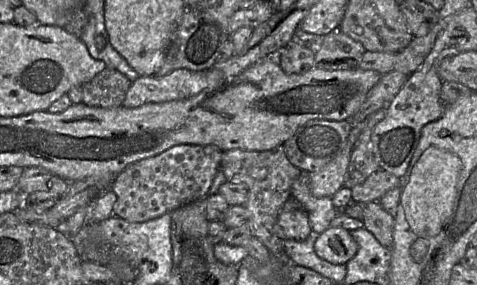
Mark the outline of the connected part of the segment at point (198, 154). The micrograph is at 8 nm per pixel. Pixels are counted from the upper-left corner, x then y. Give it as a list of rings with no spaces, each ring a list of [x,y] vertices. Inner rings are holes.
[[[180,144],[128,165],[110,186],[117,196],[113,214],[131,223],[142,223],[206,198],[220,169],[222,154],[223,151],[212,144]]]

